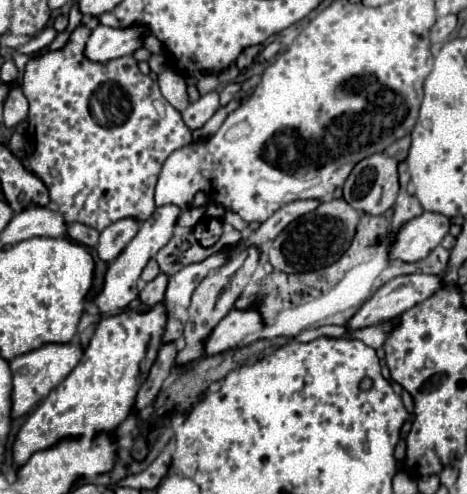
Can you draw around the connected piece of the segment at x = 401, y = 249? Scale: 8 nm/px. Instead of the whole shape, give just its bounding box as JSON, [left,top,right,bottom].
[388,213,450,263]

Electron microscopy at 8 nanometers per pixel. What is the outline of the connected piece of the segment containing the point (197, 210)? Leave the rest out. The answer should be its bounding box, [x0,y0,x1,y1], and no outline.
[178,207,204,230]

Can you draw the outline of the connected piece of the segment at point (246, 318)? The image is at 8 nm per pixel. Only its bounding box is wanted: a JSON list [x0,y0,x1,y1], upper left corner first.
[206,309,264,355]

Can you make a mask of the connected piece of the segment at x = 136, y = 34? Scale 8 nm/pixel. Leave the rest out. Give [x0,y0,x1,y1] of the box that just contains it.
[86,25,150,63]

